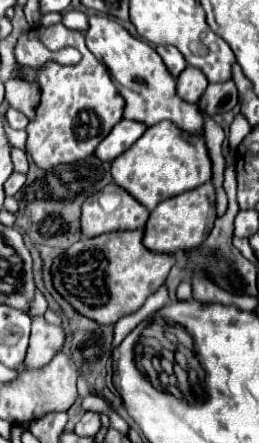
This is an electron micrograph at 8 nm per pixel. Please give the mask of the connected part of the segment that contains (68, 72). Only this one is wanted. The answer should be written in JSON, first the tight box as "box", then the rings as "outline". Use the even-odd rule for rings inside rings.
{"box":[23,24,125,168],"outline":[[[55,24],[39,32],[43,44],[57,52],[65,46],[73,46],[81,52],[79,66],[61,66],[57,62],[47,62],[41,70],[23,68],[25,80],[37,80],[41,84],[41,102],[37,106],[35,120],[27,126],[27,154],[39,168],[53,168],[57,164],[75,162],[87,158],[95,152],[99,142],[111,132],[111,128],[123,118],[125,100],[119,96],[107,68],[89,52],[85,46],[85,34]]]}

